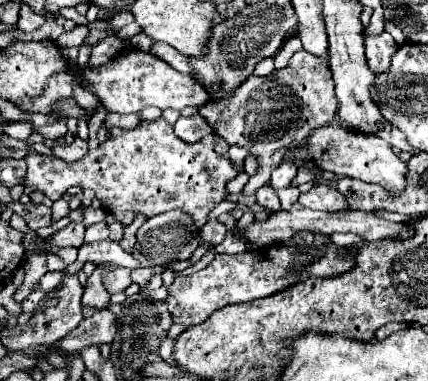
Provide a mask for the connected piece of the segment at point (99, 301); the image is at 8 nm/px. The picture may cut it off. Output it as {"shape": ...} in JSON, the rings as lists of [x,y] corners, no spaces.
{"shape":[[[102,263],[94,269],[94,273],[88,277],[88,285],[84,289],[84,295],[82,295],[82,303],[84,305],[92,305],[92,307],[106,307],[108,301],[110,301],[110,295],[106,293],[104,289],[104,283],[102,283],[102,273],[104,271],[110,271],[114,269],[114,265],[110,263]]]}

